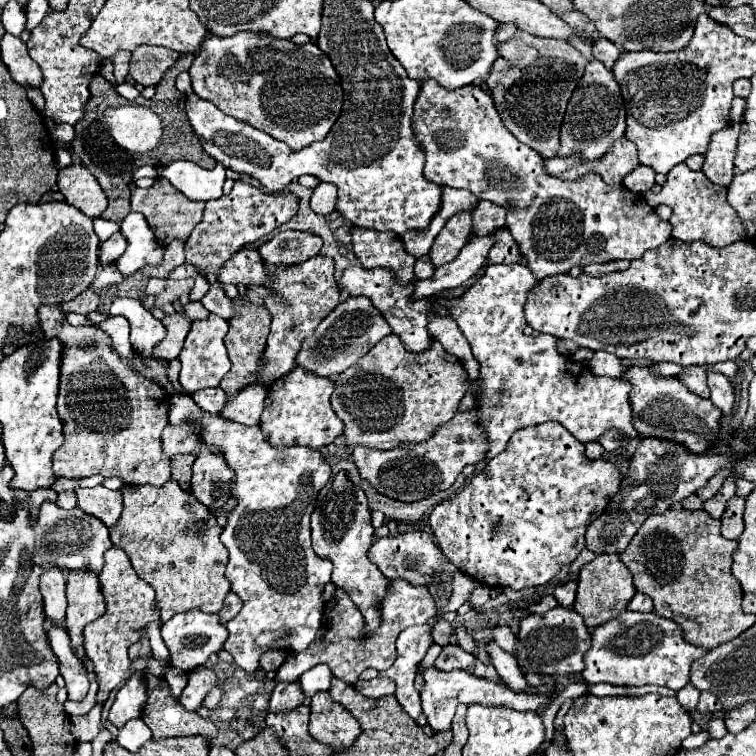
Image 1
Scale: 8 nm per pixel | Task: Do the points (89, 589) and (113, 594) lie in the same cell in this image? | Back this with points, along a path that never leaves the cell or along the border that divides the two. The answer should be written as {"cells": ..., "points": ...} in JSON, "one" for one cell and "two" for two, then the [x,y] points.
{"cells":"two","points":[[84,652],[84,627],[91,624],[98,617],[101,617],[106,610],[104,596],[100,591],[98,574]]}

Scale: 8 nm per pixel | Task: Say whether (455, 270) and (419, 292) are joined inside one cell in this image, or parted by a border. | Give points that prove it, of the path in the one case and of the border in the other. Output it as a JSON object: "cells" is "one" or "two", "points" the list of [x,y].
{"cells":"one","points":[[444,280]]}

